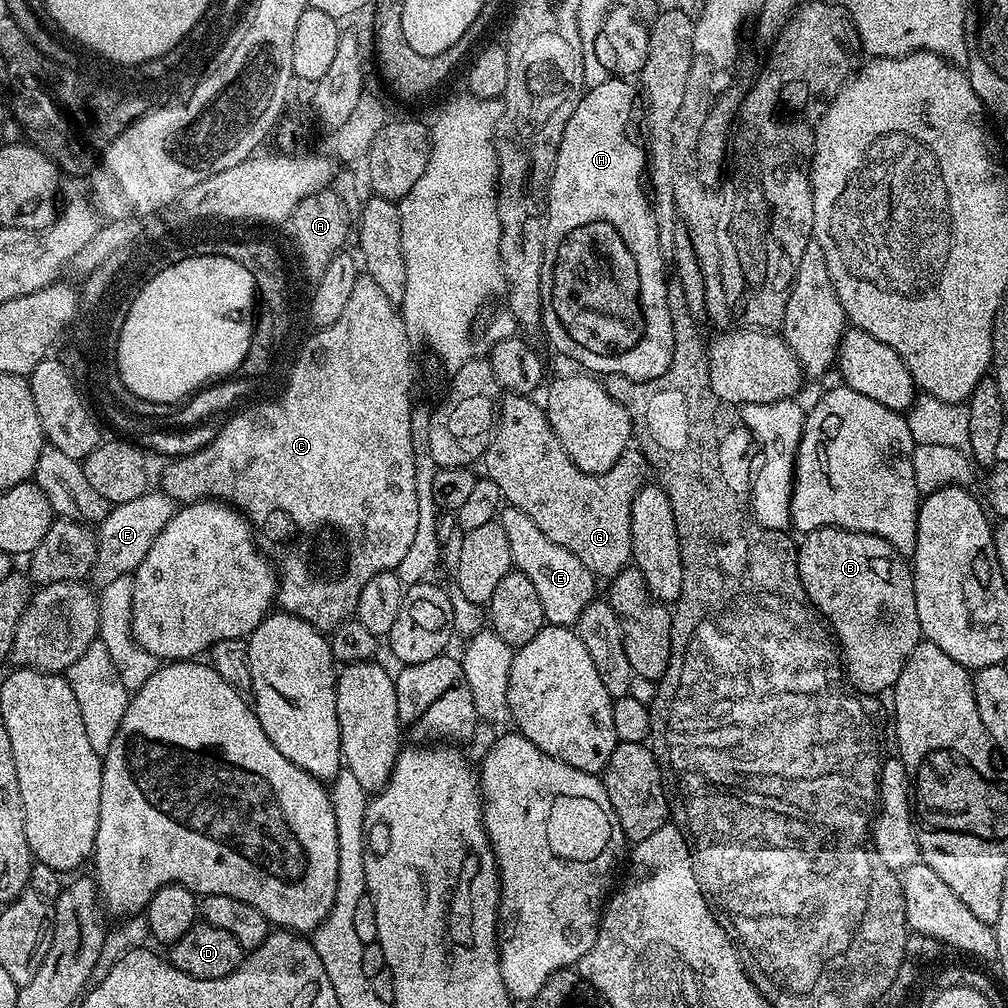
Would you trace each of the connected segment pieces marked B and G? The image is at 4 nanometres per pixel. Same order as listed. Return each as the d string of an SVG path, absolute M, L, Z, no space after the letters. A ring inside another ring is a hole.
M819 528L807 533L799 541L796 557L806 594L834 633L842 653L847 683L855 691L865 694L889 691L898 682L906 658L914 654L914 646L918 646L922 639L909 561L896 552L890 542L874 534L851 532L845 528Z
M515 394L499 401L492 441L482 457L487 479L496 483L501 497L511 507L530 514L546 538L570 550L593 576L616 576L629 567L632 558L630 510L646 480L646 461L639 451L629 450L601 476L578 470L554 434L547 411L534 401L532 396Z

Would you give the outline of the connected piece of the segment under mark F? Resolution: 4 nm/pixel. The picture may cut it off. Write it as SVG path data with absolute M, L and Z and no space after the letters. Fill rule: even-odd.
M149 490L134 498L134 502L109 507L106 518L100 521L94 532L96 561L90 573L91 579L96 579L97 585L102 586L114 582L114 578L129 575L130 570L135 570L142 562L150 546L154 546L154 538L162 534L173 511L174 501L163 490Z

